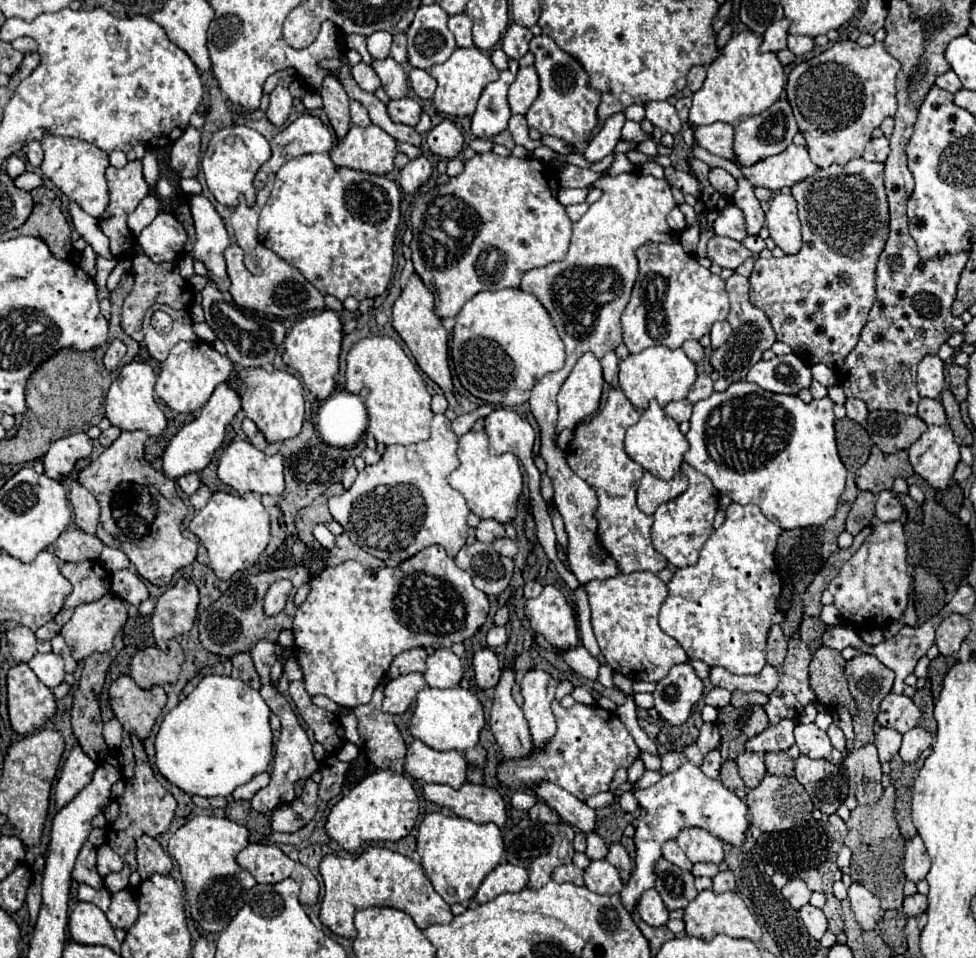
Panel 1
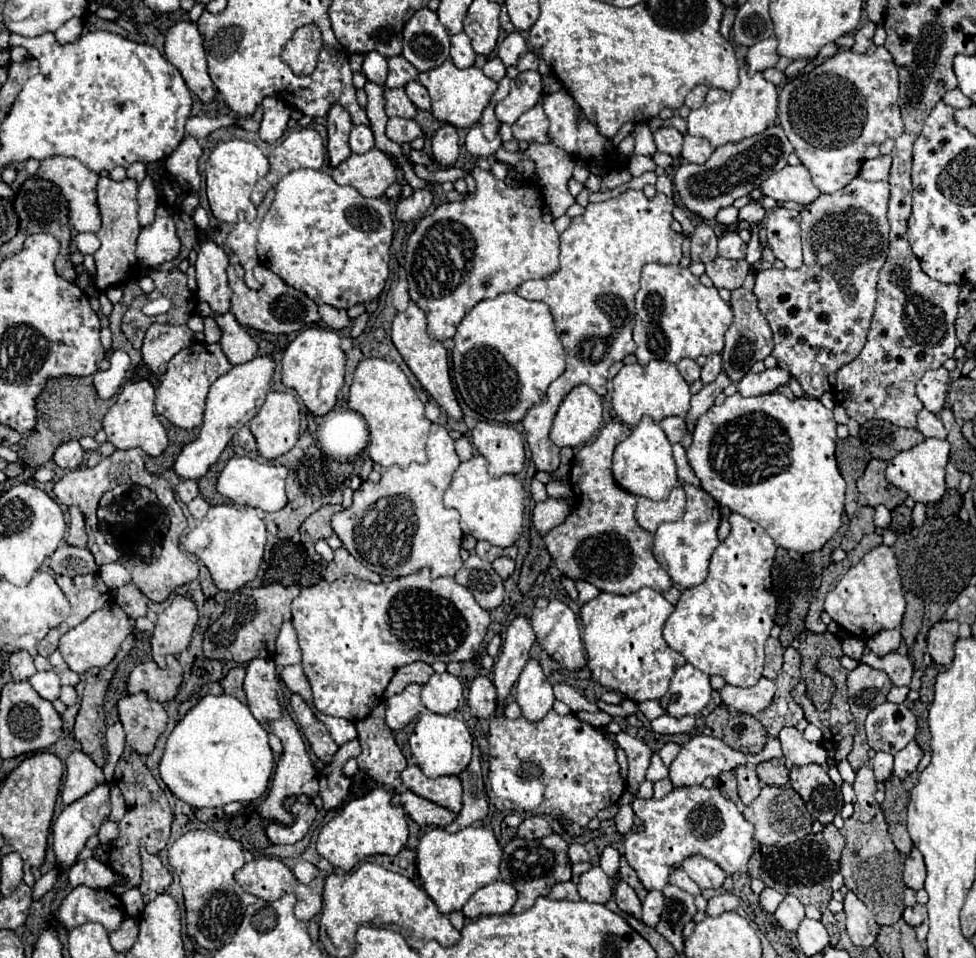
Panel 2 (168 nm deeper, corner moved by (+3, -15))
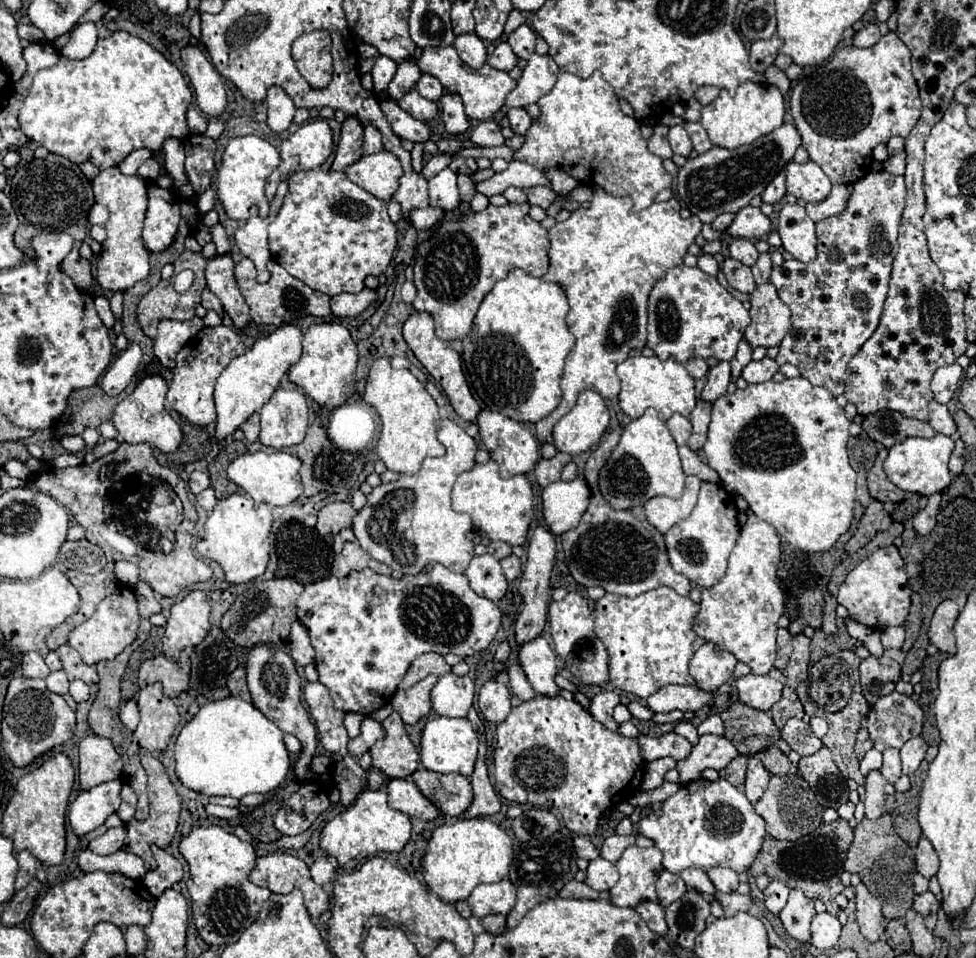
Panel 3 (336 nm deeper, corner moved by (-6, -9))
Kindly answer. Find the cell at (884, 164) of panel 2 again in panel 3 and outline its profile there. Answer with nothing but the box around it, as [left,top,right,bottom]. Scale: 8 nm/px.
[885,152,905,174]

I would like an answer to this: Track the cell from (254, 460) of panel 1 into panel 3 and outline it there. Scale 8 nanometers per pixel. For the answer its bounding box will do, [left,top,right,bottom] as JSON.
[227,450,303,506]

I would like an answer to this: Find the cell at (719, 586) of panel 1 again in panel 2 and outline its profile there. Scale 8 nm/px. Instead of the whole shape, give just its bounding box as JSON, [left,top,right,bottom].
[664,514,776,686]

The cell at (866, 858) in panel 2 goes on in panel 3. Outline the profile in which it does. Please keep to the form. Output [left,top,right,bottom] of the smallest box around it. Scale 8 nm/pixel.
[843,814,915,920]

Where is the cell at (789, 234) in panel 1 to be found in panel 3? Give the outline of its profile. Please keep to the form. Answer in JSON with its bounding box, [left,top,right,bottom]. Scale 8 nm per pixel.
[777,204,817,262]

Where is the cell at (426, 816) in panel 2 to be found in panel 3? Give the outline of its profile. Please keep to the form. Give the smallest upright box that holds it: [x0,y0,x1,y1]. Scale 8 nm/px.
[387,778,439,820]

